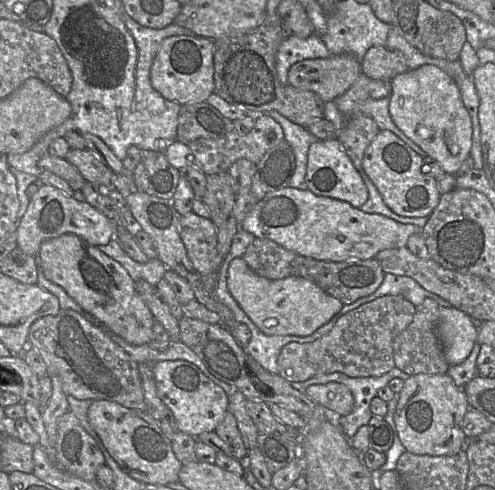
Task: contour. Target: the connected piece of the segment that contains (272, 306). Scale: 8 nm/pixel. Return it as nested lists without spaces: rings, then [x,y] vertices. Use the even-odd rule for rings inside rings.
[[[242,257],[234,258],[228,268],[227,287],[239,306],[267,335],[309,336],[329,322],[342,309],[342,302],[313,281],[300,276],[269,280],[253,272]]]

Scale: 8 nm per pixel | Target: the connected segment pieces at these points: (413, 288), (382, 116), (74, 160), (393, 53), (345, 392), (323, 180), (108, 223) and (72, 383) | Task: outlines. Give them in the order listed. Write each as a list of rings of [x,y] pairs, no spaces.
[[[385,273],[380,287],[373,294],[374,299],[386,295],[401,295],[416,307],[419,306],[426,298],[435,300],[441,307],[453,307],[448,301],[425,290],[411,277],[390,273]]]
[[[390,96],[373,99],[368,98],[361,104],[361,112],[366,116],[371,117],[377,123],[380,130],[389,130],[397,135],[402,141],[408,144],[421,157],[428,157],[429,155],[413,140],[407,137],[394,123],[389,112]]]
[[[69,149],[65,159],[75,166],[86,182],[97,184],[103,189],[111,187],[113,172],[88,149]]]
[[[372,46],[365,53],[361,61],[362,74],[372,80],[390,81],[395,75],[409,70],[404,55],[396,50],[390,50],[386,46]]]
[[[342,383],[311,385],[305,390],[305,394],[319,406],[340,416],[350,414],[354,407],[353,395],[350,389]]]
[[[338,138],[317,140],[311,144],[308,151],[305,180],[307,189],[315,195],[346,201],[355,208],[360,208],[369,196],[360,173],[353,165]]]
[[[41,185],[30,198],[25,214],[17,226],[17,246],[24,253],[35,256],[45,240],[73,233],[93,246],[108,244],[117,234],[116,224],[86,201],[80,202],[66,195],[63,191]]]
[[[60,309],[56,315],[35,320],[29,329],[28,347],[34,347],[47,366],[48,375],[57,375],[67,395],[79,400],[108,400],[127,408],[146,411],[139,363],[80,313]]]

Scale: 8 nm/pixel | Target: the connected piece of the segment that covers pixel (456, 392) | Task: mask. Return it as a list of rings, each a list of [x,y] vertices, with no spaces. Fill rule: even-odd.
[[[447,374],[410,375],[405,381],[396,407],[394,421],[407,452],[415,455],[452,456],[465,450],[466,435],[462,421],[470,409],[466,394]]]

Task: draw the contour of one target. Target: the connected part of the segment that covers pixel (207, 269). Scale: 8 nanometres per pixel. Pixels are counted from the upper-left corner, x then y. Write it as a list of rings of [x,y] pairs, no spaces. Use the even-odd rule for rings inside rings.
[[[191,211],[180,218],[180,236],[198,273],[216,275],[223,260],[217,250],[217,228],[213,221]]]

